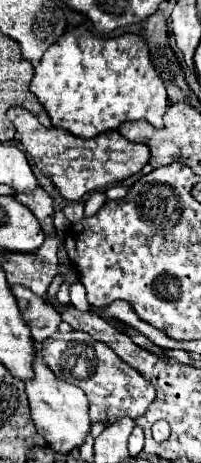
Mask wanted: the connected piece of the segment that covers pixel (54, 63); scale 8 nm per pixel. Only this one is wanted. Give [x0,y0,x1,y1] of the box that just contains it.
[29,26,169,138]

